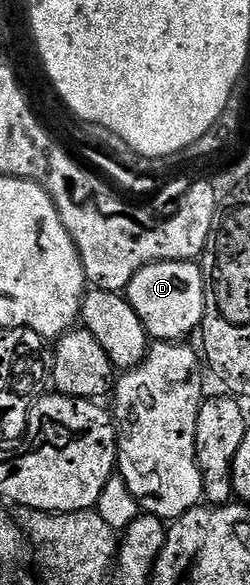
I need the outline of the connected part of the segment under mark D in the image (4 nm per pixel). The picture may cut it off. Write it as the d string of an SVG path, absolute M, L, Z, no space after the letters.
M175 259L145 266L149 272L141 272L141 276L135 274L137 284L127 285L127 297L134 314L141 319L141 325L154 341L184 341L184 336L200 329L206 317L207 285L200 263Z

